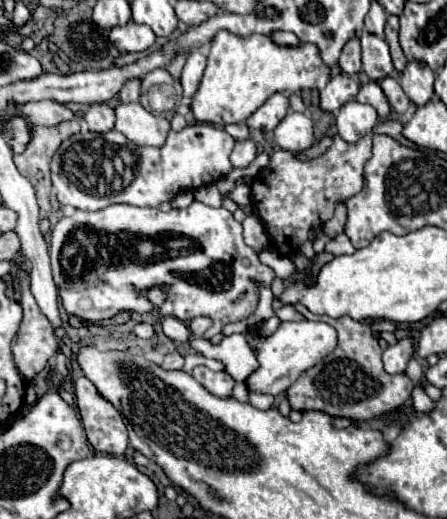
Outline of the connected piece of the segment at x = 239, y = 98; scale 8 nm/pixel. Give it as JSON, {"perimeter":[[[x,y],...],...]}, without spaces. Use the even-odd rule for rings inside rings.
{"perimeter":[[[223,29],[213,37],[207,69],[203,73],[201,87],[193,97],[191,111],[193,117],[201,123],[243,123],[273,93],[299,93],[303,89],[323,89],[327,81],[329,67],[323,63],[321,53],[313,43],[281,47],[259,33],[249,37],[237,37],[235,33]]]}

